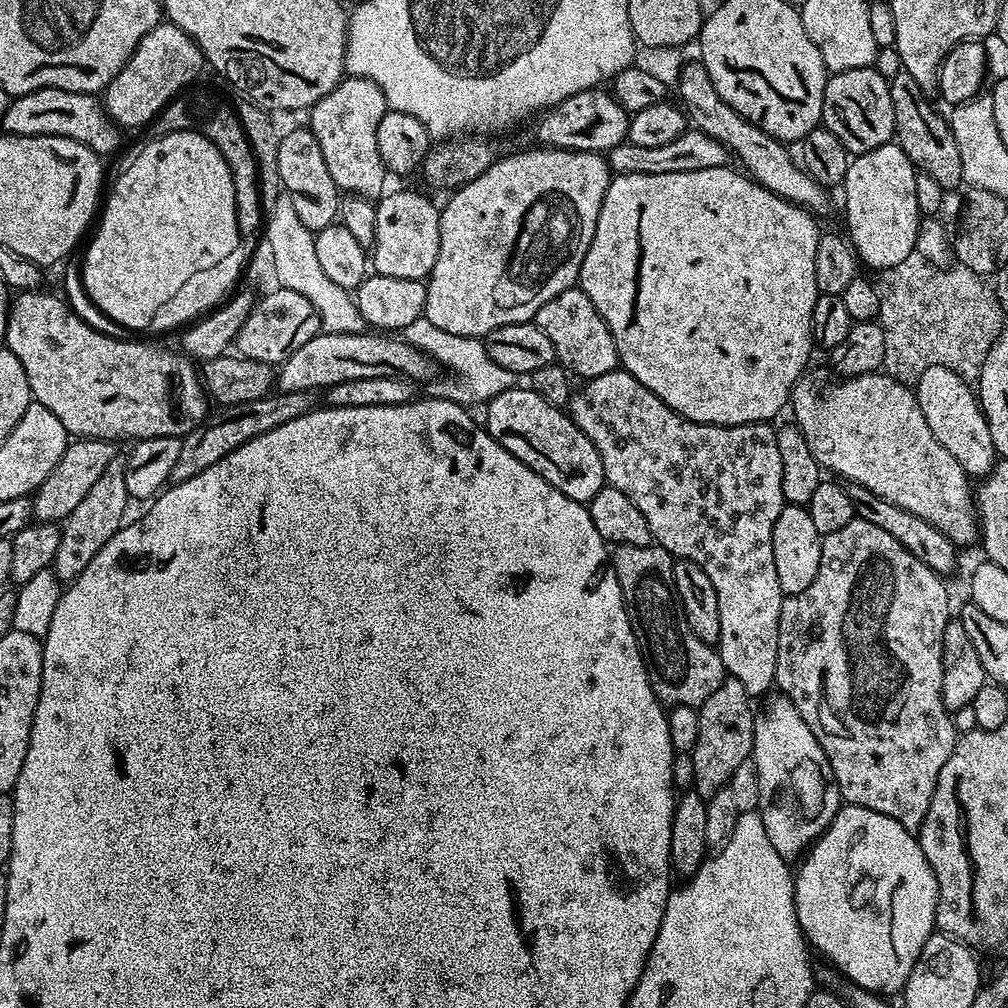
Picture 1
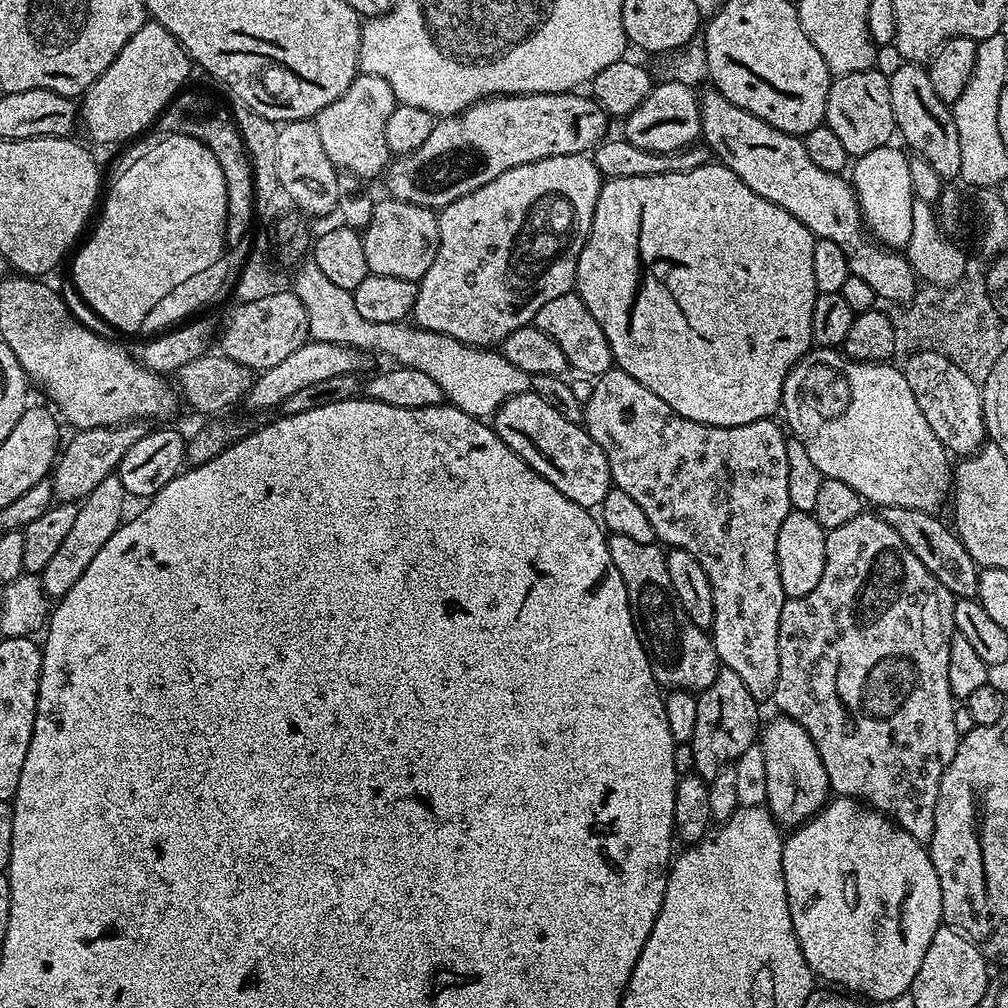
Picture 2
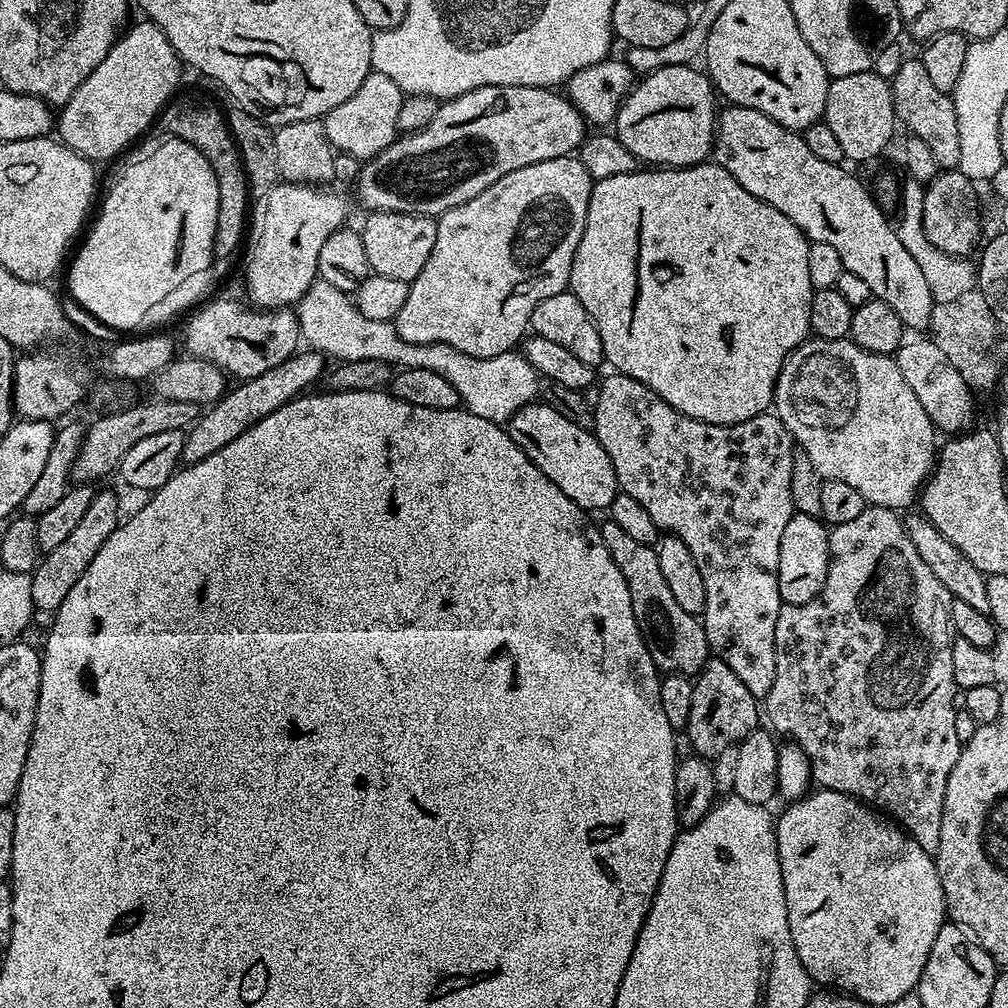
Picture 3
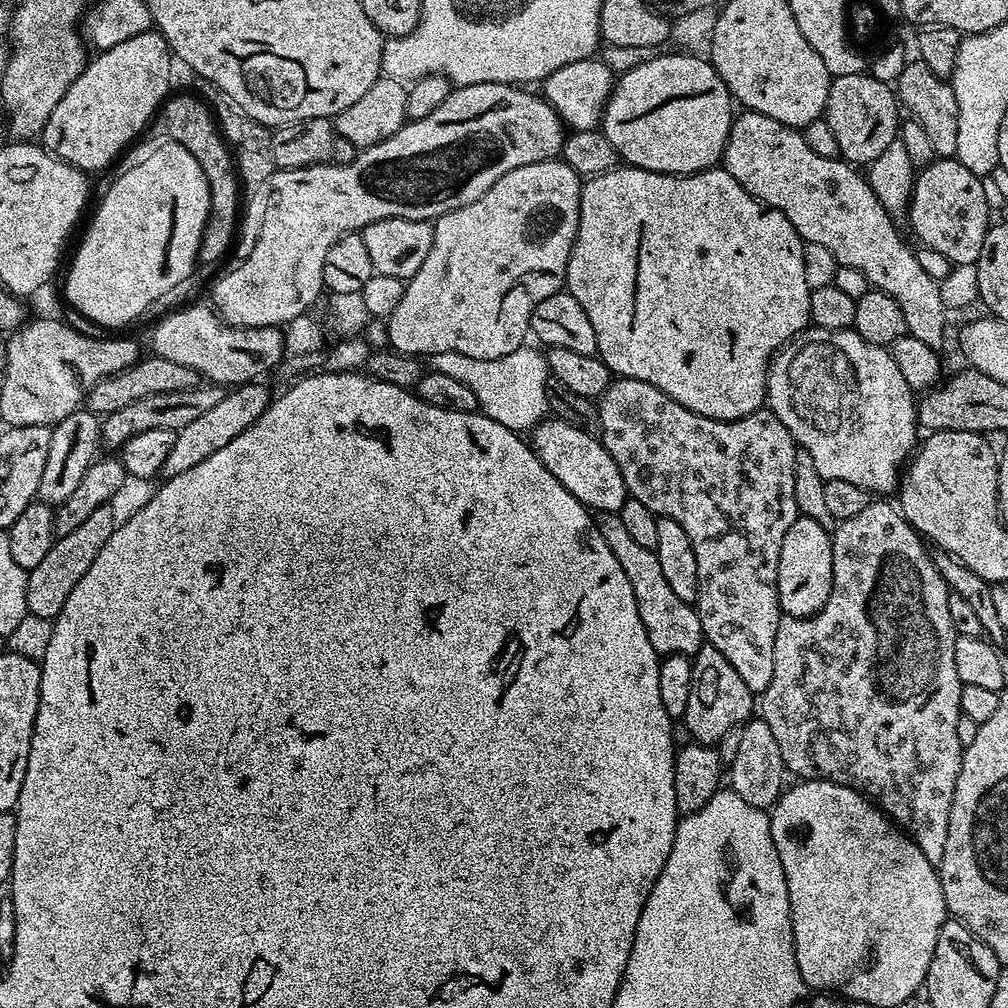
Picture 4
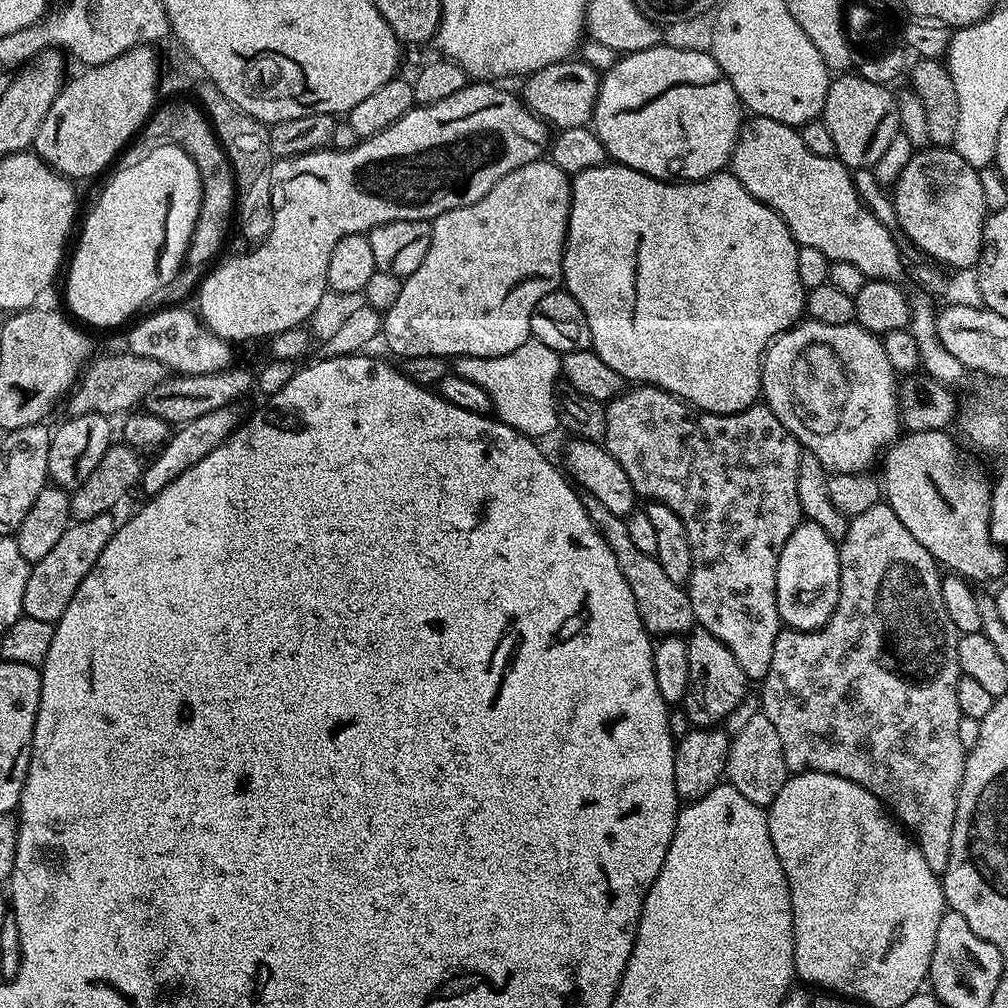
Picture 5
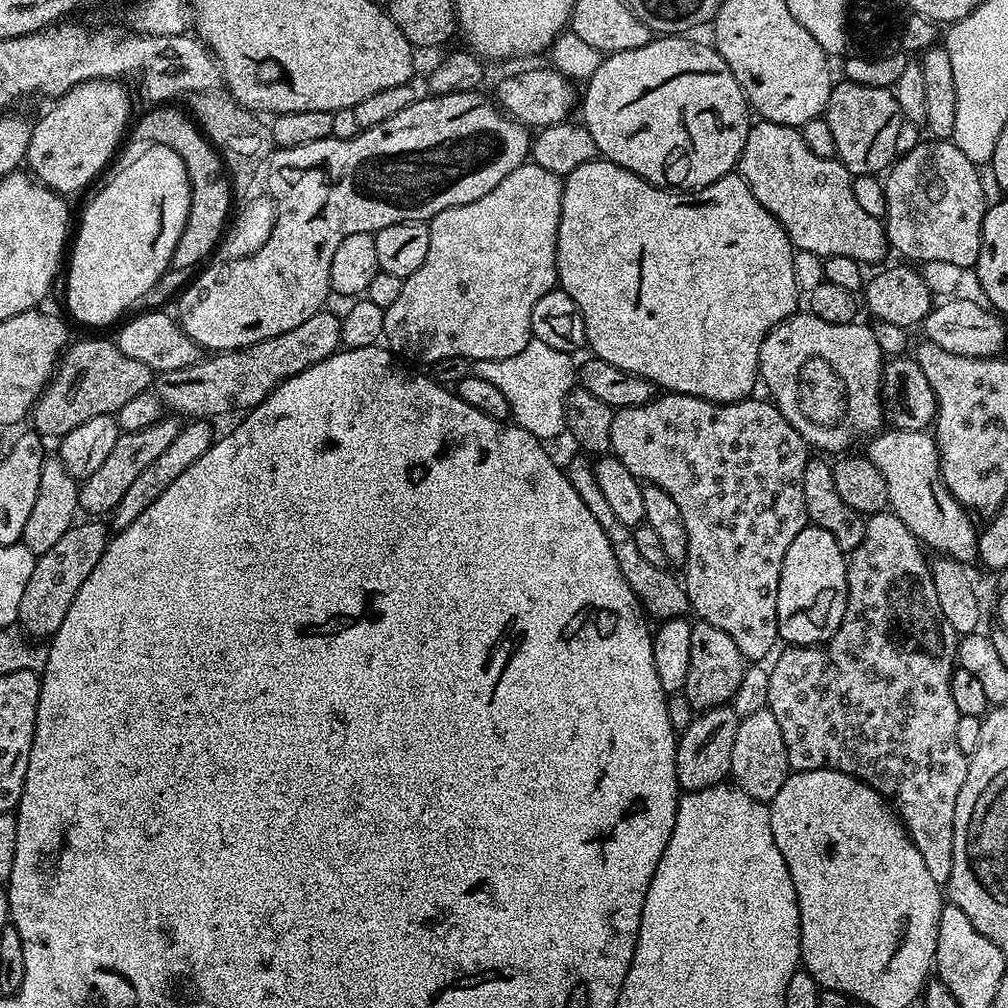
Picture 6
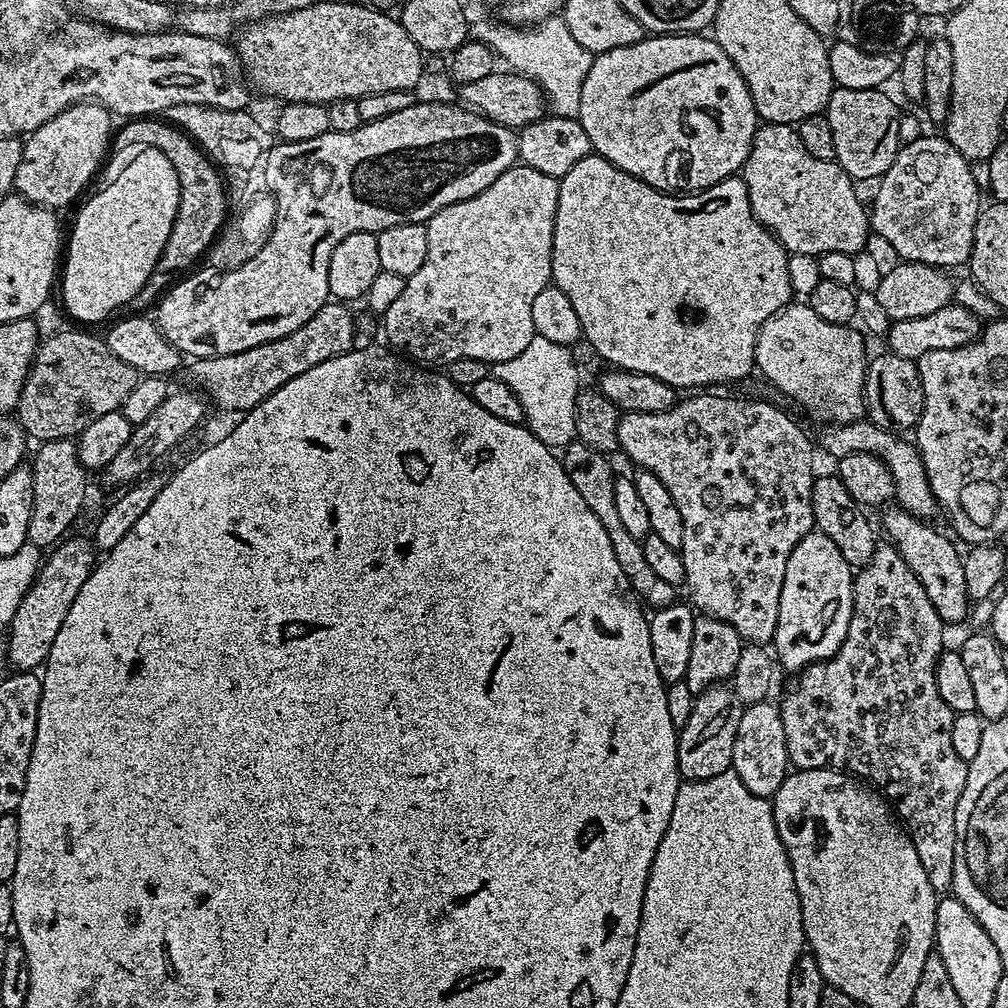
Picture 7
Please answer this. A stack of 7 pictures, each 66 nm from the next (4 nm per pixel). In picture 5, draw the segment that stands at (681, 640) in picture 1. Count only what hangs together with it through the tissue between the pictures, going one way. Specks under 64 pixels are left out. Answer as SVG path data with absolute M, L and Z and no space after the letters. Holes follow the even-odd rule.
M585 495L583 497L586 514L594 522L594 526L602 534L606 546L618 558L618 566L622 570L622 578L630 586L630 594L634 594L634 602L638 606L638 614L644 623L644 629L656 638L665 636L684 636L692 631L696 624L696 615L690 606L690 598L687 591L681 585L670 582L670 577L666 575L666 570L658 563L655 556L642 554L638 546L630 539L627 519L623 516L616 516L614 510L606 510L598 498Z

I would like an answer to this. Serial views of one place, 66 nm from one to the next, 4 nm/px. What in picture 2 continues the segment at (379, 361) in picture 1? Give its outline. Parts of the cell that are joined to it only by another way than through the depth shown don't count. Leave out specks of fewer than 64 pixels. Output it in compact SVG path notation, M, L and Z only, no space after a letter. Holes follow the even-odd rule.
M309 339L307 344L298 346L294 354L287 356L283 362L278 362L278 366L270 366L253 379L248 395L242 401L243 407L248 407L245 409L252 414L265 414L264 412L270 411L271 408L279 409L286 402L286 398L291 398L292 395L298 394L298 390L303 390L314 382L323 382L324 379L334 378L338 374L354 376L364 374L364 371L367 373L373 367L372 360L373 357L361 348Z

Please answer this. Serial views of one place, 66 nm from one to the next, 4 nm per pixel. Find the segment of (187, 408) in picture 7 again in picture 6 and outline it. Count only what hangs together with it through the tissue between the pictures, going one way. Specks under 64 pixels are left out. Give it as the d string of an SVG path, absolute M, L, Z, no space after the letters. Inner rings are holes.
M168 414L146 430L121 432L106 462L102 462L102 466L98 466L98 470L94 470L94 474L90 474L80 484L79 511L88 512L84 514L92 518L103 517L103 512L104 515L111 513L112 509L118 506L118 502L122 502L122 494L126 494L126 490L137 480L138 474L142 474L142 470L146 470L146 466L150 466L154 458L159 458L162 450L166 450L166 446L174 442L174 438L178 438L181 427L181 421L175 415Z

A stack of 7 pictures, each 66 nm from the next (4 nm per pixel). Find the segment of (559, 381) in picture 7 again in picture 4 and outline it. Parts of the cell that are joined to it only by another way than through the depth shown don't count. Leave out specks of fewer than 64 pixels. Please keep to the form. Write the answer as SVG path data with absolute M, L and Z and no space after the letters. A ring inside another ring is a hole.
M525 346L514 350L514 354L506 354L506 358L493 360L475 360L466 358L466 354L447 352L427 357L426 364L431 371L462 382L474 398L478 398L478 409L483 415L512 432L524 434L535 428L550 412L548 358L539 347L536 348Z

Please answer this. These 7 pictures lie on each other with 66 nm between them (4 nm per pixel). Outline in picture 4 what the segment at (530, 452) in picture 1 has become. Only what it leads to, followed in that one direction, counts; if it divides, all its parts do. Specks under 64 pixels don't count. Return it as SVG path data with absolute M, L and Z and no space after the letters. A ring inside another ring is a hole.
M545 418L531 429L530 443L542 466L546 466L546 470L550 470L550 474L554 474L554 478L558 478L558 482L562 482L562 486L566 486L585 508L597 513L619 513L620 507L630 499L618 462L610 458L593 433L559 418Z

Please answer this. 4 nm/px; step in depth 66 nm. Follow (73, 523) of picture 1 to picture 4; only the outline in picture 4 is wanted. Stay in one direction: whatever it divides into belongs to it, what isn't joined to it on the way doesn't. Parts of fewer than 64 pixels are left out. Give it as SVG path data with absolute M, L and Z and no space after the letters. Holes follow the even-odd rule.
M108 506L94 510L94 514L90 514L90 518L86 518L86 522L82 522L71 534L59 537L53 542L50 546L50 554L46 554L46 558L42 558L38 566L30 569L26 582L26 606L33 617L36 615L40 620L51 622L56 619L62 606L66 606L66 598L70 598L70 590L78 586L82 574L86 574L94 558L98 558L98 550L102 550L110 534L114 534L118 517L111 512L112 510Z

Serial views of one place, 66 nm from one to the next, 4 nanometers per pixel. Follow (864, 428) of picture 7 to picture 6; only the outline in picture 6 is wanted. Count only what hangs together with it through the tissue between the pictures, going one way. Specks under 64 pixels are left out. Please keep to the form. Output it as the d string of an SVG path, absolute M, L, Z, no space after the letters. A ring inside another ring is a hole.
M889 427L887 430L875 433L867 441L867 444L868 460L874 462L874 466L878 466L878 470L882 470L882 478L886 478L888 508L893 514L916 535L921 545L927 546L929 549L932 547L940 556L948 556L951 560L958 560L965 566L971 565L971 560L977 559L978 528L972 525L971 518L973 519L973 517L953 498L950 490L944 484L944 479L940 477L940 454L936 450L935 437L927 431L902 432L899 428Z

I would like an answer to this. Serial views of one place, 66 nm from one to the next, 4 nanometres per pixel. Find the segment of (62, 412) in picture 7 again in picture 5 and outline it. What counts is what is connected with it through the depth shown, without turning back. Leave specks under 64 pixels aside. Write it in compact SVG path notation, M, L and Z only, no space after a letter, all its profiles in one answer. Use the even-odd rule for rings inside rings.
M127 350L116 352L113 356L99 356L88 361L80 373L80 379L68 393L68 416L97 412L109 418L116 418L116 415L119 417L121 414L131 413L137 406L143 405L146 394L150 394L150 390L154 390L158 382L167 380L170 375L168 369L162 366L162 362L154 362L154 358L136 356Z

